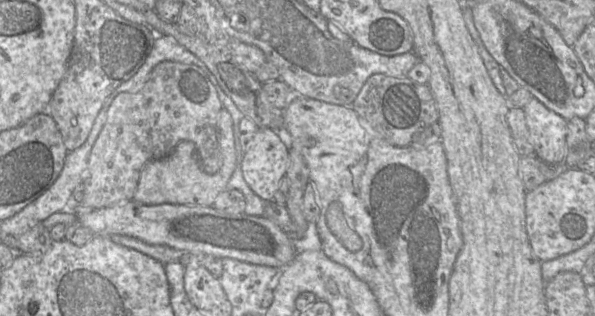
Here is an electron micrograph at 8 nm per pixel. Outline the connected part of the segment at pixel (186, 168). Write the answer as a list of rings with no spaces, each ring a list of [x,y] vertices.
[[[224,107],[218,114],[218,144],[222,165],[213,175],[202,169],[196,146],[188,140],[179,142],[166,157],[147,162],[141,170],[133,200],[144,205],[213,206],[216,197],[226,190],[226,185],[236,168],[233,121],[231,114]]]

